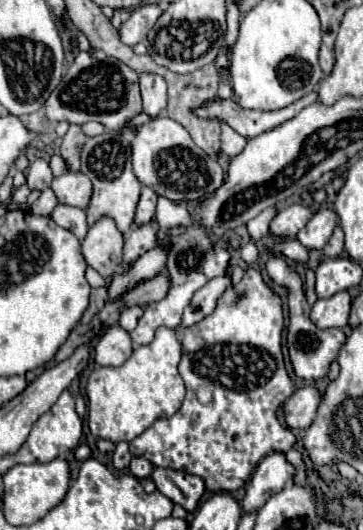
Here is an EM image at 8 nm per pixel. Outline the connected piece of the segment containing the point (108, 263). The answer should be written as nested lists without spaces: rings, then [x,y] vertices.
[[[99,218],[89,228],[81,246],[85,262],[95,268],[103,278],[109,278],[119,272],[123,258],[123,236],[117,230],[113,218]]]

